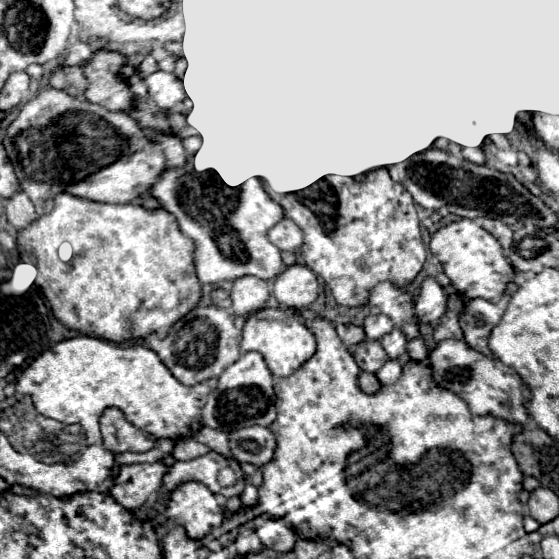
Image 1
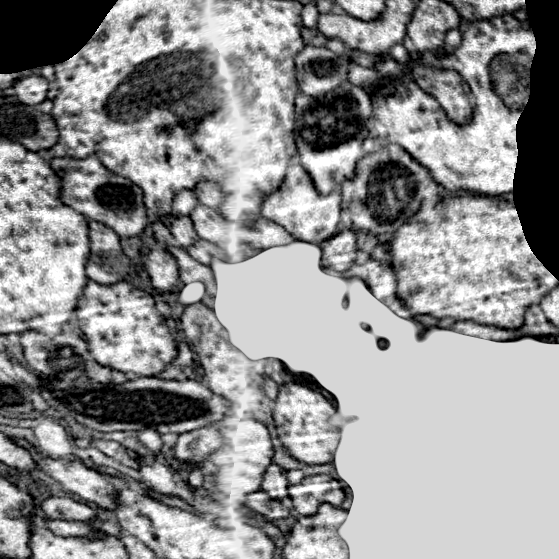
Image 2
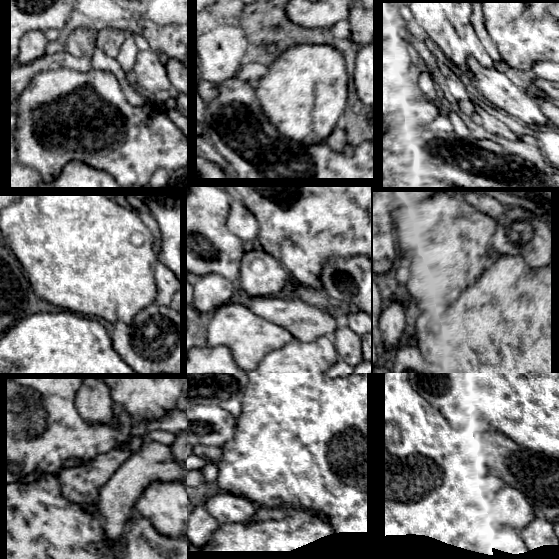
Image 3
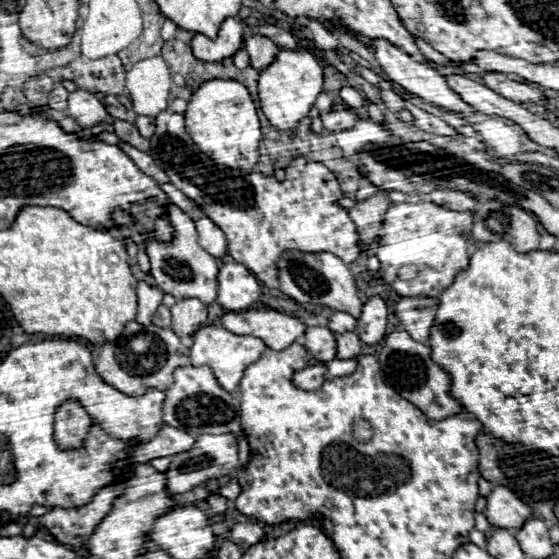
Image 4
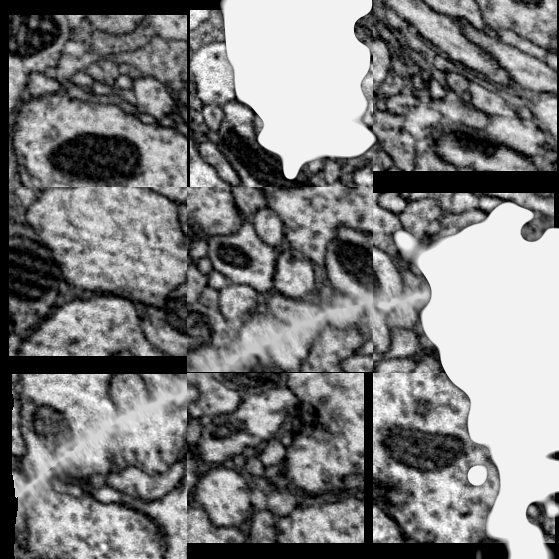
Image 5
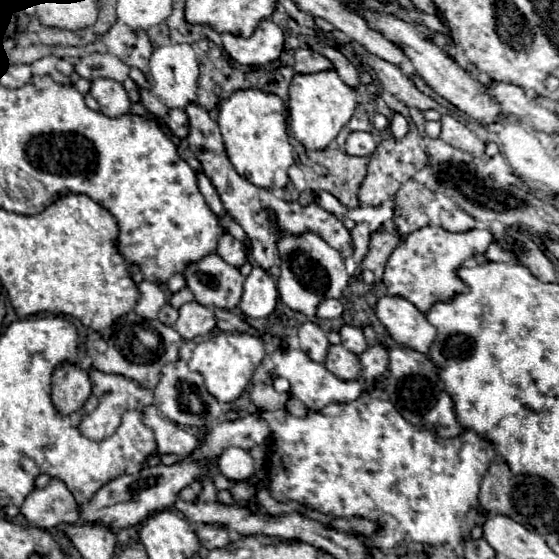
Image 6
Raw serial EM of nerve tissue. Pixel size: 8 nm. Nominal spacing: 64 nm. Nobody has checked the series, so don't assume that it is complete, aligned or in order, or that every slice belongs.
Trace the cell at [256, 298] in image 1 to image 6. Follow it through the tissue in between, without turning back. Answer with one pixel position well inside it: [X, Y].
[194, 321]

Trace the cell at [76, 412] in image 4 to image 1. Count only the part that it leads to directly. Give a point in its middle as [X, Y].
[121, 436]

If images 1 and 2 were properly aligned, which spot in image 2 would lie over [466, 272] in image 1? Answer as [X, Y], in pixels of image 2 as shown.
[132, 319]

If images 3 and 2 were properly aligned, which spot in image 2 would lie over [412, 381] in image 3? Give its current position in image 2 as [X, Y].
[141, 190]

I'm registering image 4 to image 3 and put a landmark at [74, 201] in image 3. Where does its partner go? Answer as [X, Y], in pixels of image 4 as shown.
[48, 230]

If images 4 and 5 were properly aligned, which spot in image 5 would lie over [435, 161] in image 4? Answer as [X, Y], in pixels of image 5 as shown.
[490, 143]

